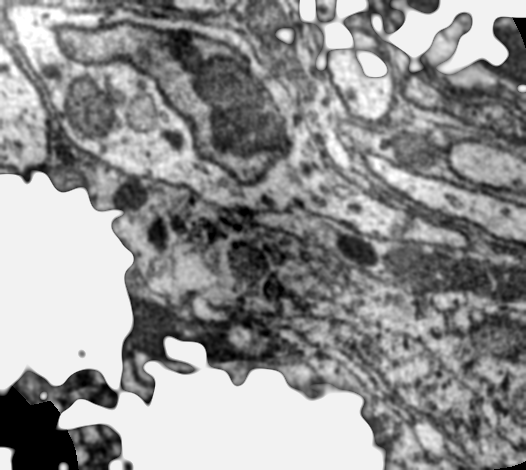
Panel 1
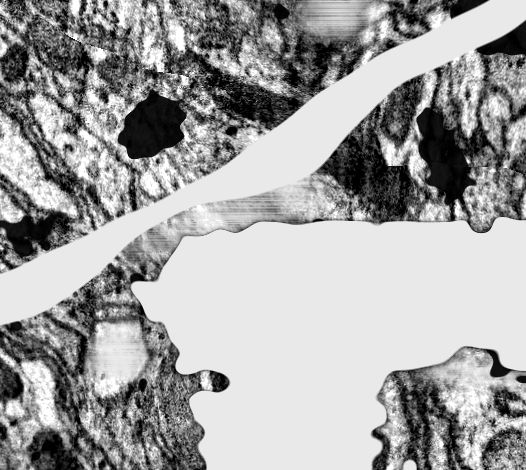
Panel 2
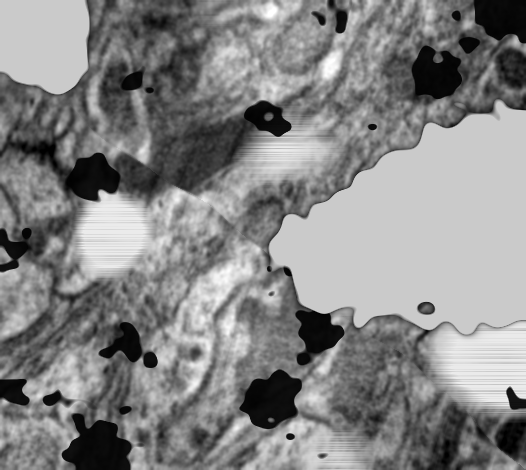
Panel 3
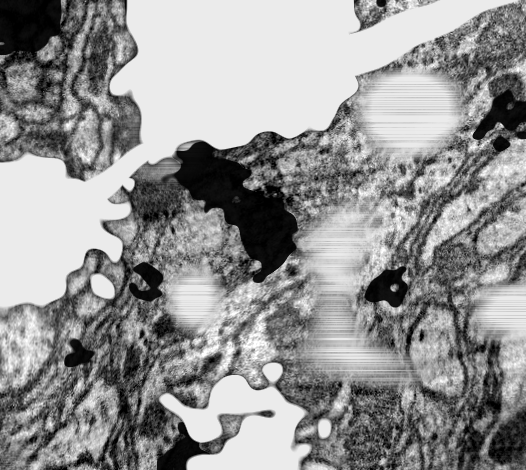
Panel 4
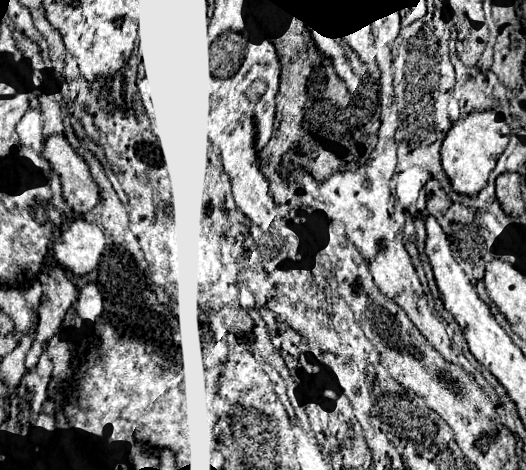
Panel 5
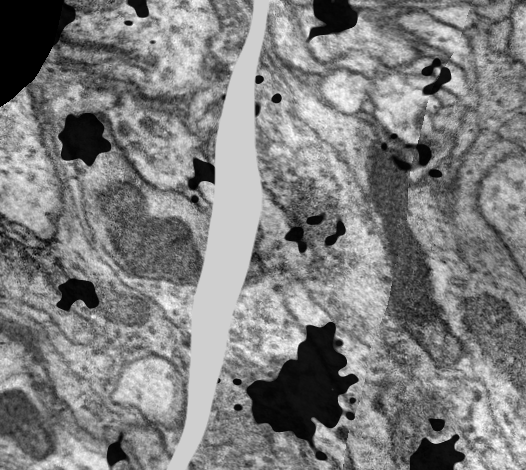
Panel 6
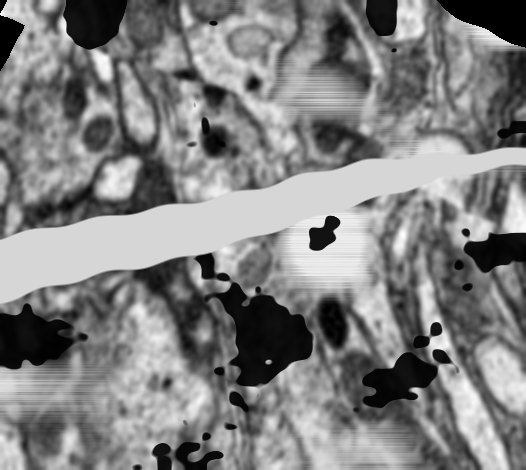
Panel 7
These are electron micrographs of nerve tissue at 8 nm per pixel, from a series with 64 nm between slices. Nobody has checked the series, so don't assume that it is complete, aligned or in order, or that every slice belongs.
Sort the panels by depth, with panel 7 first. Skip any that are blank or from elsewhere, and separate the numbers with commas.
7, 1, 5, 4, 3, 2, 6

